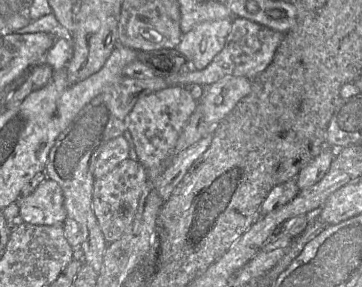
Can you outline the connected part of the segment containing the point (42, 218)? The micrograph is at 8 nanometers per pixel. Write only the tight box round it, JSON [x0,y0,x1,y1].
[18,177,67,225]

